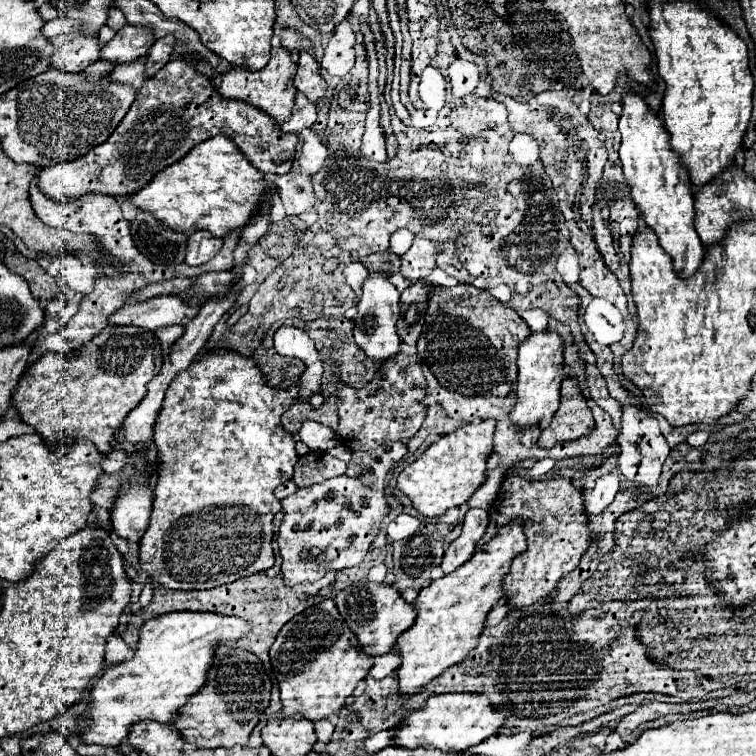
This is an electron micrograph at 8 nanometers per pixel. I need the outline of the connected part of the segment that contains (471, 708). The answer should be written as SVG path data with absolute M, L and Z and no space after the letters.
M442 693L430 695L426 705L406 715L396 733L396 745L400 747L430 747L442 751L464 751L482 743L490 735L498 733L506 721L506 713L490 705L482 693Z

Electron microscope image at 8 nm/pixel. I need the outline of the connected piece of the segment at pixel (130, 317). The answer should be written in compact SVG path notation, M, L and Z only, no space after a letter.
M176 295L154 297L110 315L110 325L136 325L148 331L156 331L166 325L186 325L196 317L198 309L198 305L190 307Z

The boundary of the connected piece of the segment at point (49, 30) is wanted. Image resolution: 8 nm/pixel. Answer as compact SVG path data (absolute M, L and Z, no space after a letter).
M60 17L60 19L46 21L46 23L44 23L44 27L42 27L42 35L44 35L46 39L54 39L54 37L58 37L58 35L62 35L62 33L78 31L78 27L80 27L80 25L78 25L78 21Z

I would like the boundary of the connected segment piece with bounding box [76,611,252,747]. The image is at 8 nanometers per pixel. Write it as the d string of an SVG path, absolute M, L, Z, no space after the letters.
M194 611L164 613L164 617L144 621L134 657L116 665L106 665L104 673L94 681L88 719L78 717L80 727L76 735L80 743L120 747L138 721L152 719L174 725L178 709L206 683L210 661L214 661L214 649L222 643L246 637L250 629L250 621L242 617Z

